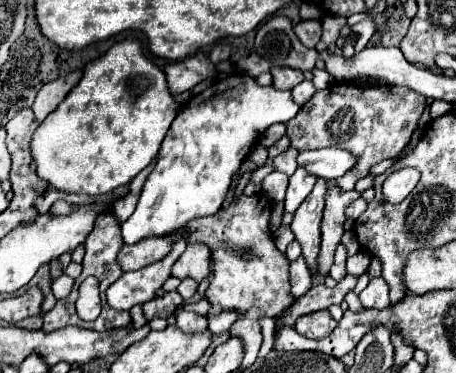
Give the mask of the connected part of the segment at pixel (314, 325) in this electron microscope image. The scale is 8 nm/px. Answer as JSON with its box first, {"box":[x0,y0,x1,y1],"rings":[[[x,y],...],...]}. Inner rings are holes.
{"box":[294,309,336,339],"rings":[[[328,309],[304,315],[302,319],[298,319],[298,323],[294,325],[298,329],[300,335],[308,337],[308,339],[322,339],[326,335],[330,335],[330,331],[334,331],[336,321],[330,317]]]}

